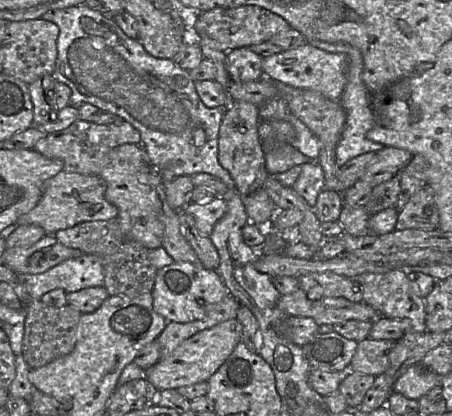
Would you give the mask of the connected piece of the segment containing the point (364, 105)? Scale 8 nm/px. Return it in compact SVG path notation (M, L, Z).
M316 41L311 45L328 52L339 52L349 55L351 59L351 62L349 62L350 68L347 68L347 82L340 99L340 103L346 112L346 121L341 138L336 147L336 164L339 167L342 167L346 162L356 156L368 152L376 152L384 148L382 144L373 142L366 137L366 133L375 126L376 118L372 109L370 95L362 79L363 60L360 51L347 43L341 42L338 42L337 45L330 45L321 41Z

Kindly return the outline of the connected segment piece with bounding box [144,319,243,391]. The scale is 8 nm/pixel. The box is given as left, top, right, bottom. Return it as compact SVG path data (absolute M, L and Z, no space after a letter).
M230 319L196 333L183 341L170 356L145 370L144 379L158 391L207 382L242 341L242 329L237 319Z

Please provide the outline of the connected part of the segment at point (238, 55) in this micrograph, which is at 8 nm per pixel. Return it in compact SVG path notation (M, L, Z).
M241 47L226 52L226 68L230 79L236 82L251 82L260 80L263 57L253 52L249 47Z

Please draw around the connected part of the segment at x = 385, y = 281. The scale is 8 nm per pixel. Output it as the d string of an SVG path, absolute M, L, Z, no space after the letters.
M394 269L382 274L363 273L351 279L357 282L362 289L362 302L373 307L380 316L393 319L408 319L410 331L418 333L427 331L425 300L417 293L406 271Z

